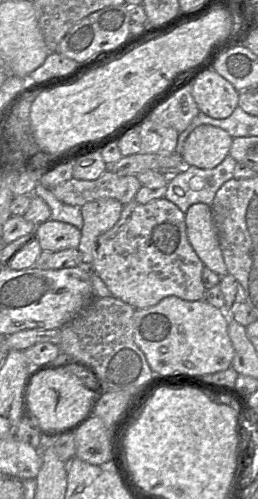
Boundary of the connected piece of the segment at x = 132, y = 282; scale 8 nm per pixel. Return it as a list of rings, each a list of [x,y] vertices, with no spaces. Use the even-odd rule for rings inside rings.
[[[163,197],[146,204],[132,200],[124,205],[117,223],[99,236],[90,269],[105,283],[112,297],[136,310],[152,307],[168,296],[203,300],[203,267],[188,241],[185,214]]]

